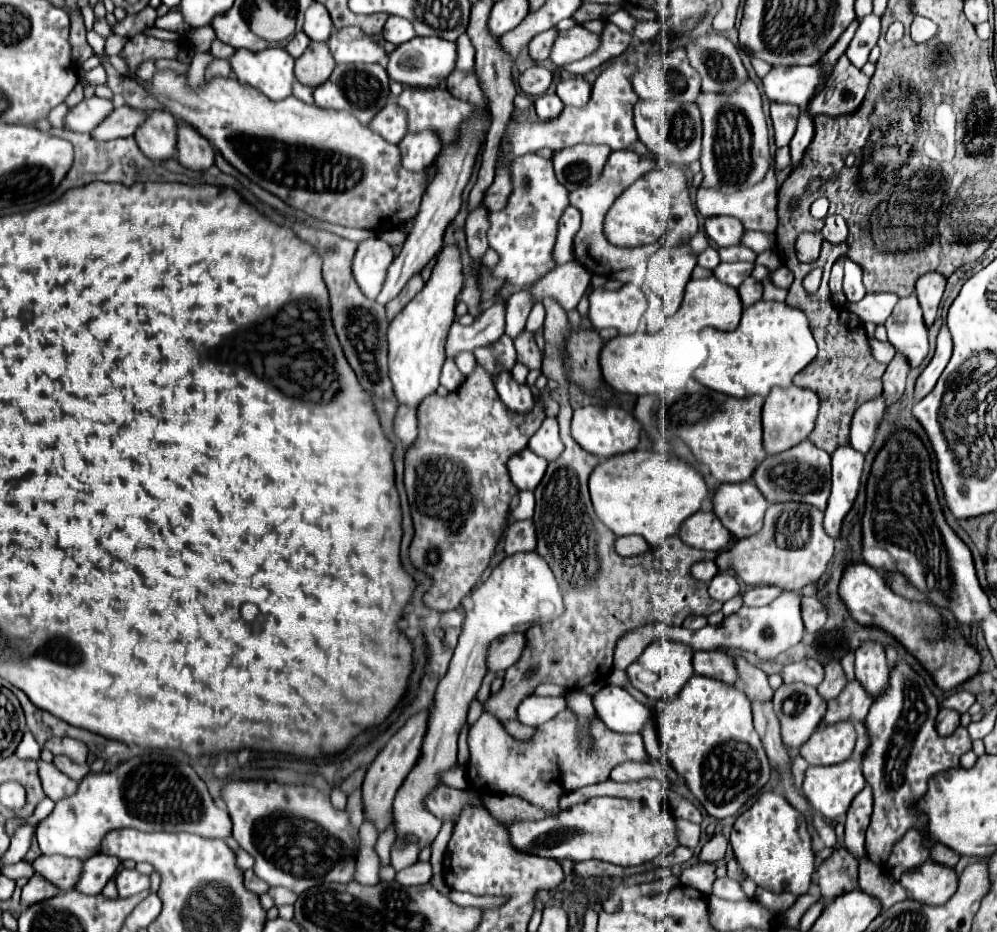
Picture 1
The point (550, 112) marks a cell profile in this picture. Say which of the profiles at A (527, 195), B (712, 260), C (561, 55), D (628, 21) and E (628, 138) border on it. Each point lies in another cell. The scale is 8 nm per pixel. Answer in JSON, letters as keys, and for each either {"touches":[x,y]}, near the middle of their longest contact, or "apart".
{"A":"apart","B":"apart","C":"apart","D":"apart","E":{"touches":[552,118]}}

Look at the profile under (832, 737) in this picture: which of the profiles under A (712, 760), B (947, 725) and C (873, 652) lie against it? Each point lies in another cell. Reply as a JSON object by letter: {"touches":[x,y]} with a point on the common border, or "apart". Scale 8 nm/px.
{"A":"apart","B":"apart","C":"apart"}

